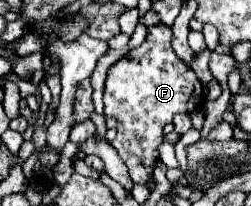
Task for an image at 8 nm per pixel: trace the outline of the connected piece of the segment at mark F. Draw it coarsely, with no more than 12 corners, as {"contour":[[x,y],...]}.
{"contour":[[171,27],[119,59],[105,81],[111,145],[133,183],[159,163],[163,125],[205,89]]}

